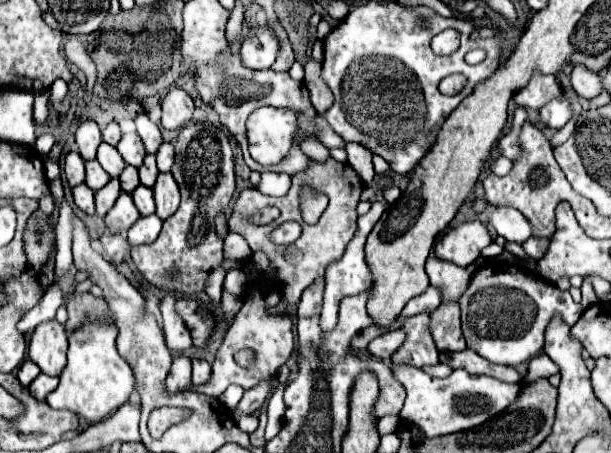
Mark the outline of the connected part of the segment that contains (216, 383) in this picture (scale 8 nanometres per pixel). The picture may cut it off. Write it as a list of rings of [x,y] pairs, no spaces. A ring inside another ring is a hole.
[[[260,294],[244,296],[244,304],[242,304],[240,312],[236,314],[232,326],[228,328],[226,338],[212,364],[212,376],[210,376],[208,384],[200,384],[200,386],[190,384],[186,390],[200,392],[200,394],[206,394],[212,398],[218,398],[230,384],[238,384],[244,390],[250,390],[256,384],[260,384],[262,380],[270,380],[278,372],[278,368],[292,356],[292,352],[294,352],[294,336],[292,336],[290,316],[278,308],[266,308],[264,298]],[[242,348],[254,350],[254,360],[246,368],[234,360],[234,354]]]

